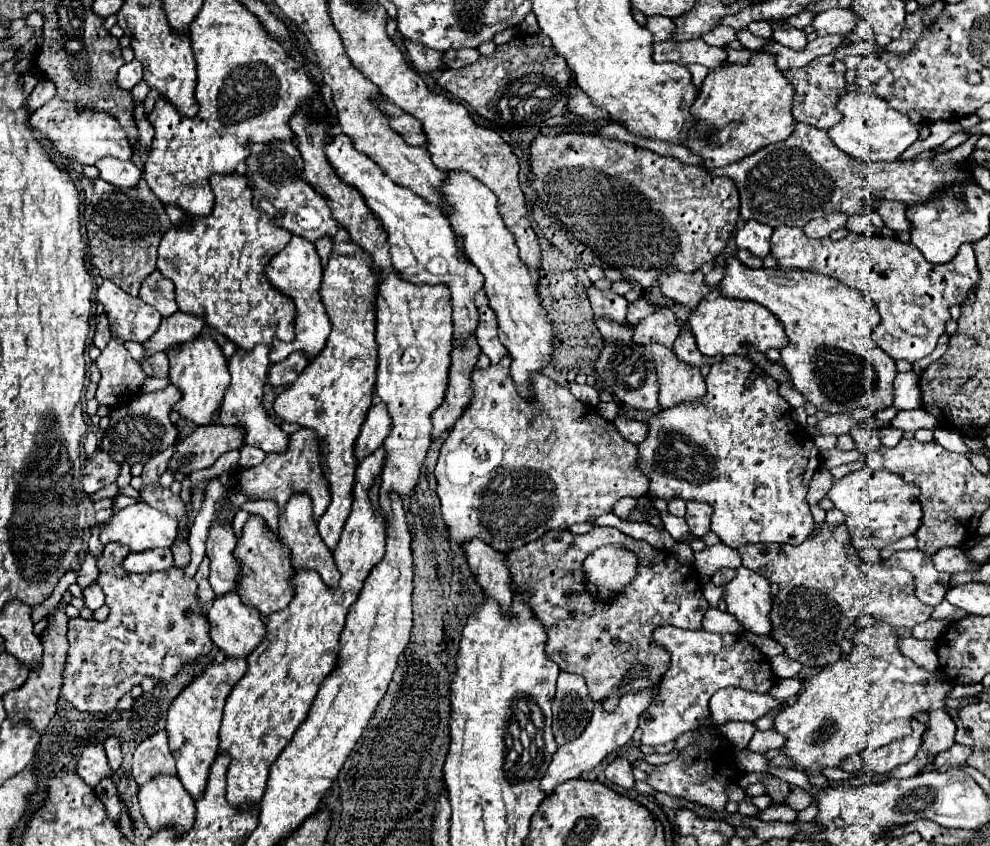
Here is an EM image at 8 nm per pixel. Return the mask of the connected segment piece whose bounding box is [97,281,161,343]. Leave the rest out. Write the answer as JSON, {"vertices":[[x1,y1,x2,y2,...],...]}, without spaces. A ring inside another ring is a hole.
{"vertices":[[103,281,97,289,97,301,103,303,107,311,111,333,123,341,131,339,143,343,159,329,159,311,153,305,147,305,141,297,127,295,111,281]]}

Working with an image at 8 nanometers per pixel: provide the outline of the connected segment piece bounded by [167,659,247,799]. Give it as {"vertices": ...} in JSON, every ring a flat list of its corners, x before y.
{"vertices":[[225,659,223,663,211,663,201,675,197,675,171,703,167,715,169,749,177,761,177,777,193,799,203,795,207,785,209,767,219,751,219,725,223,717,223,705,233,685,245,675,245,659]]}

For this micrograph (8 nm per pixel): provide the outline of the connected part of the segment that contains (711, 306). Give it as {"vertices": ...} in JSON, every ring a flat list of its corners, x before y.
{"vertices":[[703,299,689,317,691,331,697,339,697,347,703,355,749,355,749,353,765,353,771,361,779,361,779,349,787,345,787,335,783,331,783,323,769,313,763,305,755,301,741,301,741,299]]}

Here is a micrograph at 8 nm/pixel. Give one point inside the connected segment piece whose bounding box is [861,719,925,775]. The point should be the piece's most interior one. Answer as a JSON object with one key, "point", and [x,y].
{"point":[881,761]}

